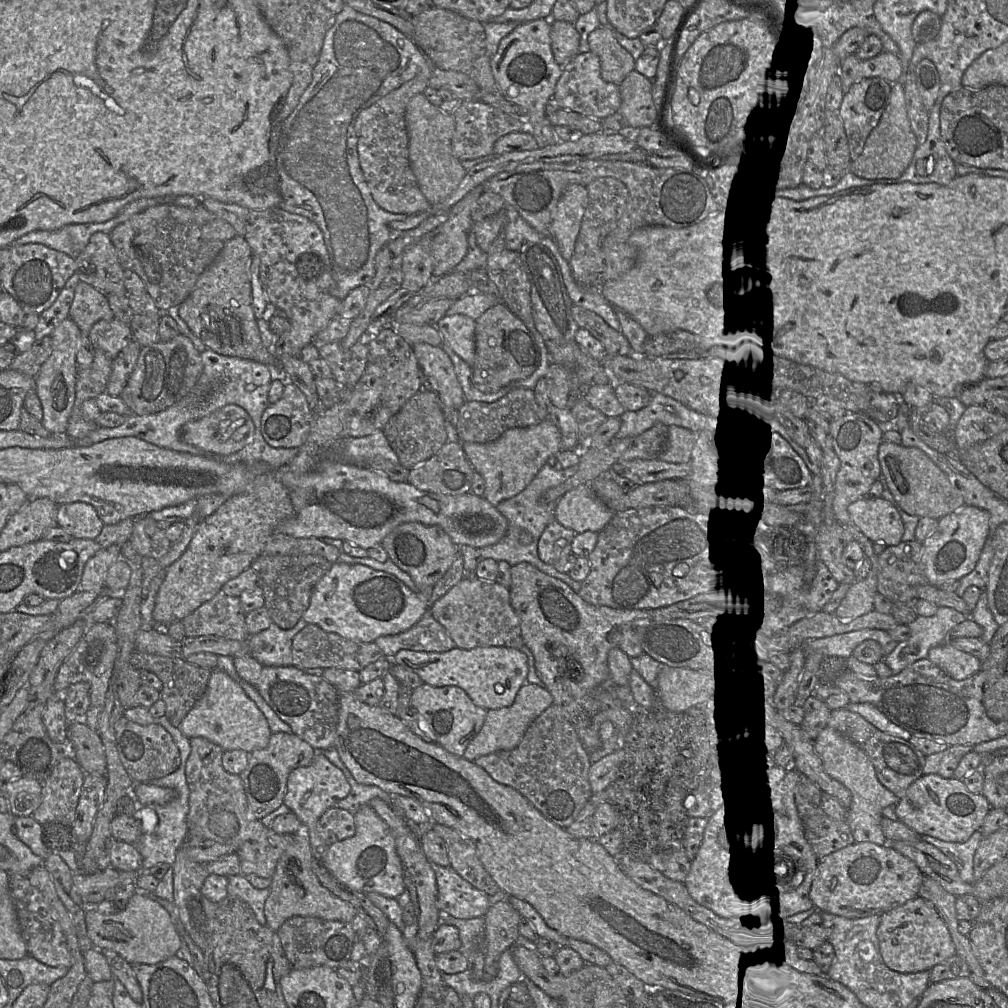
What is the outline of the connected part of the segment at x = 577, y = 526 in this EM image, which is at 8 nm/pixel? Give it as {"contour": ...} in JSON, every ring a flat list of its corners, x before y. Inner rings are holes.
{"contour":[[580,485,566,492,556,501,554,510,555,519,576,534,586,531,600,532,614,514,593,493,590,485]]}

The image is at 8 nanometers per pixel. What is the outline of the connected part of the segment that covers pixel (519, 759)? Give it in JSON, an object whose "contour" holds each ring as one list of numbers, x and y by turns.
{"contour":[[555,704,531,723,515,748,478,757,474,763,483,768,496,782,517,790,546,819,565,829,575,821,581,809,593,796,589,783,589,769,592,765,589,752,584,748,573,724]]}

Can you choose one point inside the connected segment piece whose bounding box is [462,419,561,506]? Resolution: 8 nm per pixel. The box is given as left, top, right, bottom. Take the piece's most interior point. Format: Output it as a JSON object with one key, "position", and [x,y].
{"position":[508,464]}

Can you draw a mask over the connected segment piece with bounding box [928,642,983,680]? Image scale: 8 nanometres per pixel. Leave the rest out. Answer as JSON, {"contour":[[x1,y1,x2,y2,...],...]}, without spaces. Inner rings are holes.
{"contour":[[950,642,933,647,928,658,956,680,963,680,982,668,982,661,976,656,959,650]]}

